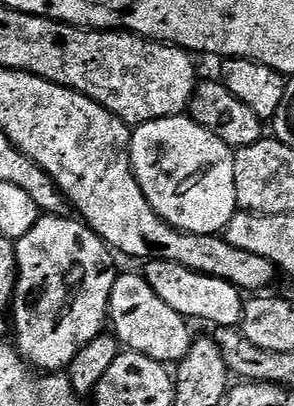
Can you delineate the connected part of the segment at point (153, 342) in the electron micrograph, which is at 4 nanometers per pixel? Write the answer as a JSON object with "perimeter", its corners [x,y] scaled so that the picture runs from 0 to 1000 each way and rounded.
{"perimeter":[[[401,672],[391,700],[378,709],[371,741],[367,800],[384,803],[381,820],[415,842],[429,865],[483,872],[551,897],[605,897],[636,877],[653,857],[663,823],[643,815],[646,796],[582,749],[554,749],[541,729],[527,729],[527,709],[500,700],[490,672]]]}

